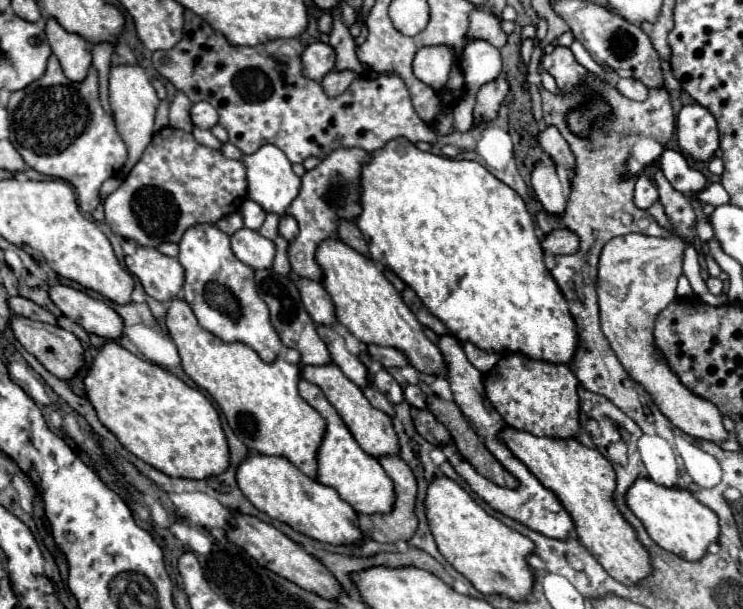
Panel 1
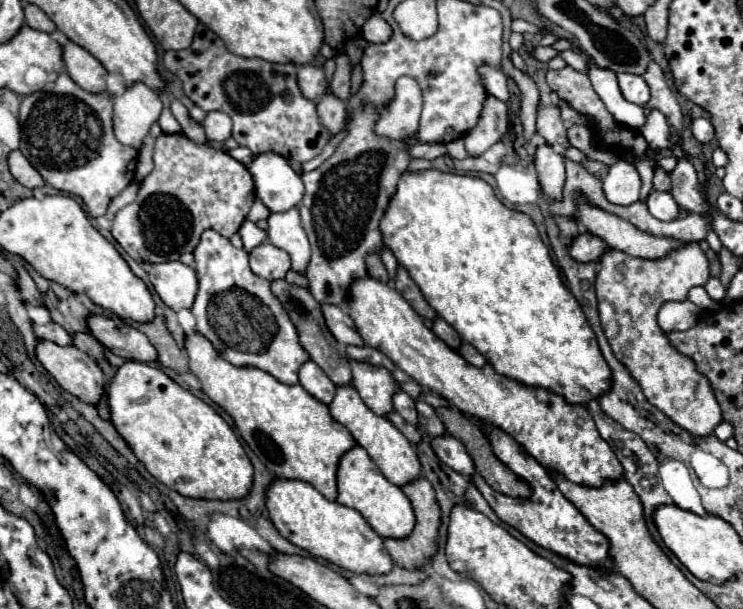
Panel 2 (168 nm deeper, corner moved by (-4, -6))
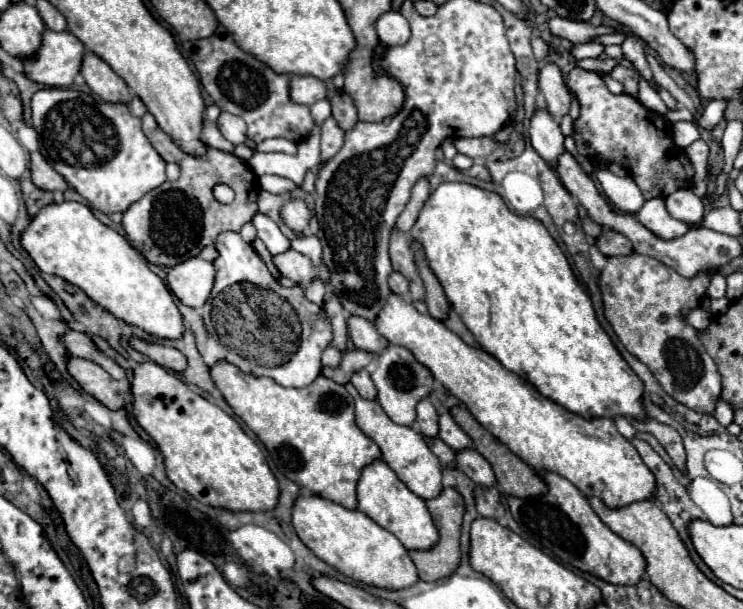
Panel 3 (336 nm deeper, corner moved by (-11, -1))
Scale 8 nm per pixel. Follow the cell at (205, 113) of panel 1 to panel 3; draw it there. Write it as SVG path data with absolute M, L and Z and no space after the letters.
M220 113L220 117L218 117L218 129L234 145L240 145L240 143L246 141L246 123L238 115Z

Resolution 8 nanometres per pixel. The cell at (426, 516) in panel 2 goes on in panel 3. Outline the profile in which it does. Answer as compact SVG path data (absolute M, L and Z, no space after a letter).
M446 487L442 491L442 495L438 495L436 499L426 501L426 505L430 507L434 523L436 523L436 527L440 531L440 541L430 551L410 551L410 557L418 567L420 579L432 583L432 581L438 581L438 579L444 579L444 577L452 575L460 565L460 559L462 559L460 533L462 533L462 517L464 517L464 499L456 489Z

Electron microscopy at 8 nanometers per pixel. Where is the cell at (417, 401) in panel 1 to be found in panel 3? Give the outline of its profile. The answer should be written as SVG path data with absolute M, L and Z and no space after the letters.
M440 415L440 435L438 437L454 451L472 449L472 439L454 423L450 415Z

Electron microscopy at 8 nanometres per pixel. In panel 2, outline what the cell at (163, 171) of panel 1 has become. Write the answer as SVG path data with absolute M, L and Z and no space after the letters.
M161 134L155 140L153 170L143 178L135 202L121 208L113 218L111 234L121 244L121 248L137 262L169 262L177 260L183 252L193 252L203 230L213 228L221 236L231 238L243 224L251 204L255 202L255 188L249 170L231 158L227 152L211 148L207 144L197 144L185 134Z

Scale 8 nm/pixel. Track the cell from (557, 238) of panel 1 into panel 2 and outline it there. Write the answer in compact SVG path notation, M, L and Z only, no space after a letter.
M579 234L573 238L569 254L577 262L595 262L603 254L603 242L593 234Z

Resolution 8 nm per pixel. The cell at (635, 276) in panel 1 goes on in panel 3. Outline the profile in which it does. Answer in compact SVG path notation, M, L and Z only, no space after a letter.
M638 253L608 257L600 275L604 313L620 343L650 367L668 395L698 413L714 413L722 389L722 377L716 363L706 353L698 331L686 323L688 311L700 305L708 283L708 273L684 279L658 259Z

